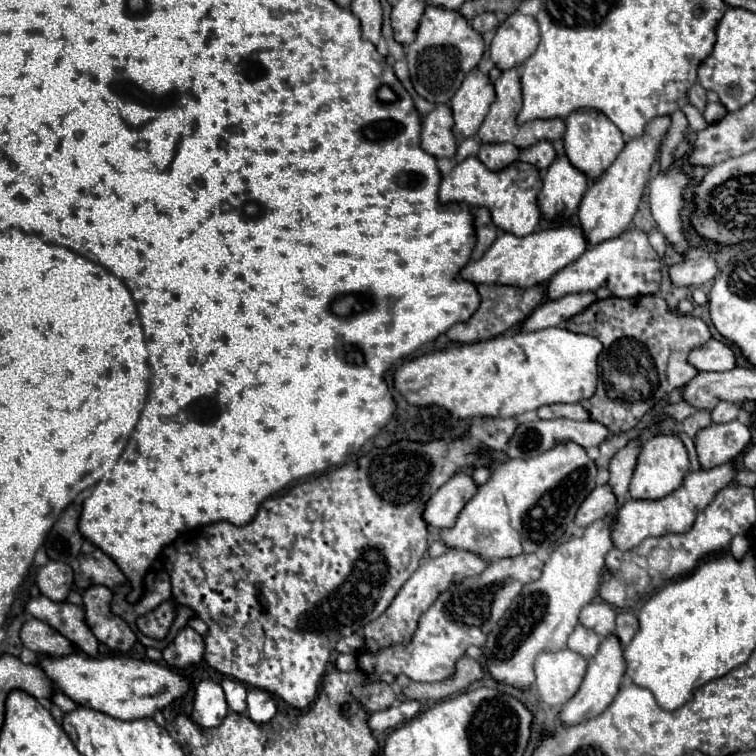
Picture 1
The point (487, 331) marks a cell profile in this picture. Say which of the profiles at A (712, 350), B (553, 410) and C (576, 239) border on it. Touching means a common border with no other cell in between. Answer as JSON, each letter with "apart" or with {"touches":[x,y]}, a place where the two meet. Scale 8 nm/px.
{"A":"apart","B":"apart","C":{"touches":[511,285]}}

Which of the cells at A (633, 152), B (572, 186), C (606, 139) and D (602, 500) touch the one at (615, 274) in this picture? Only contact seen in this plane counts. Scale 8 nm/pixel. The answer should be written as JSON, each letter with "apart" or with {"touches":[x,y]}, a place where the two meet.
{"A":{"touches":[611,237]},"B":"apart","C":"apart","D":"apart"}

